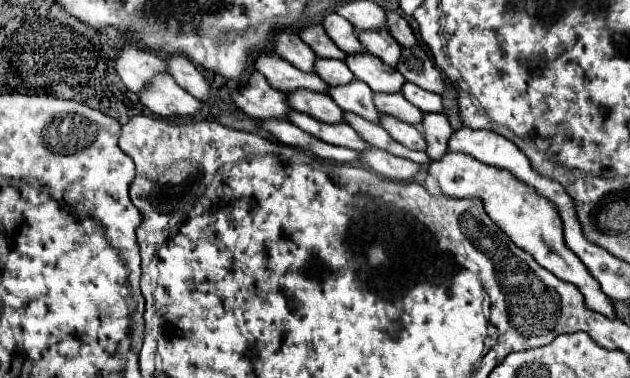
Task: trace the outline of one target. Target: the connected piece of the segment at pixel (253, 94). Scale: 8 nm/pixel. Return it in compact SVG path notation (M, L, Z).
M254 71L244 89L232 93L234 103L254 119L280 119L286 121L290 115L290 105L286 93L274 89L262 73Z

